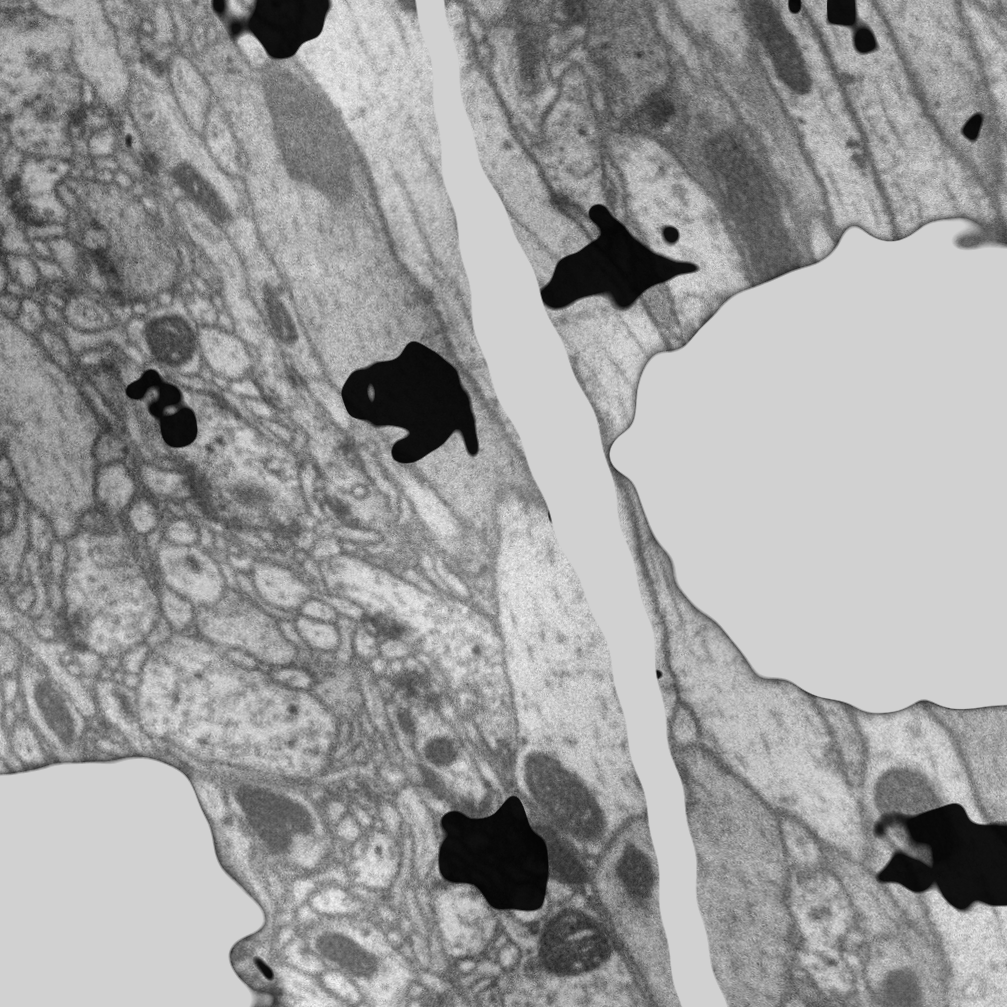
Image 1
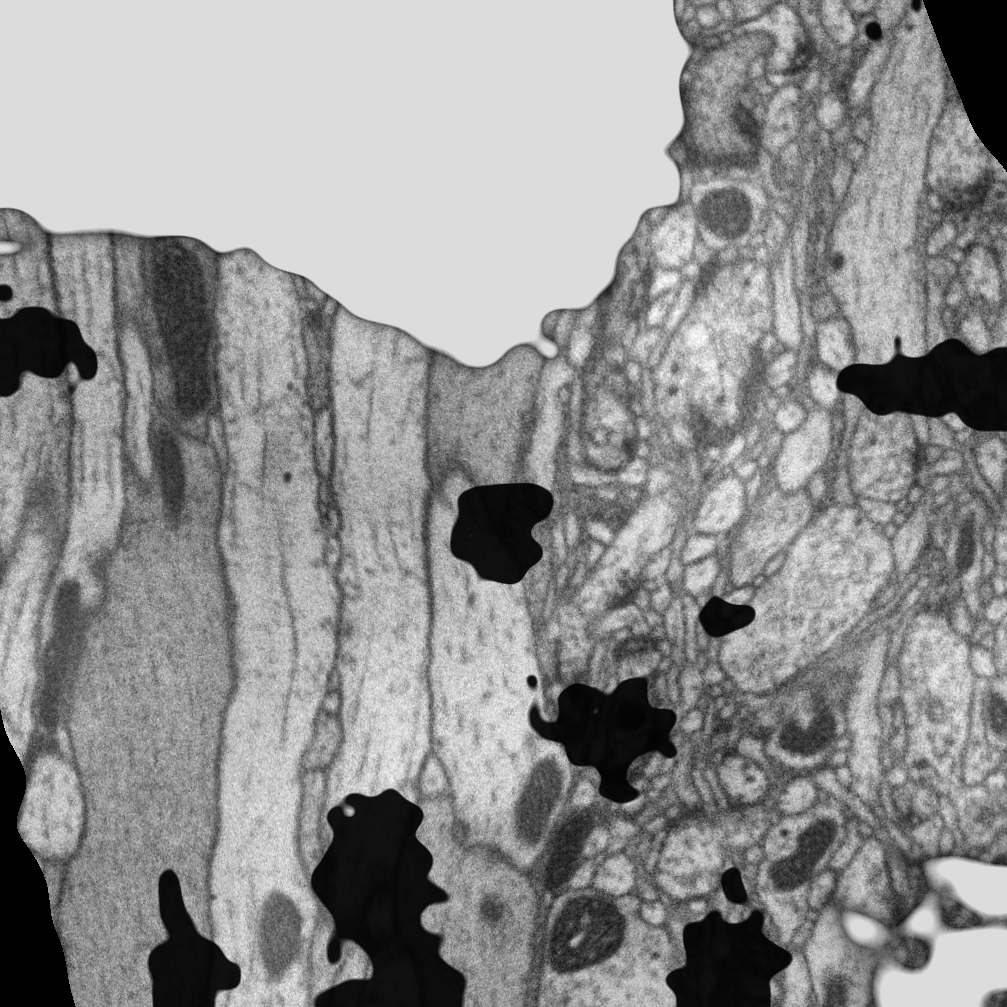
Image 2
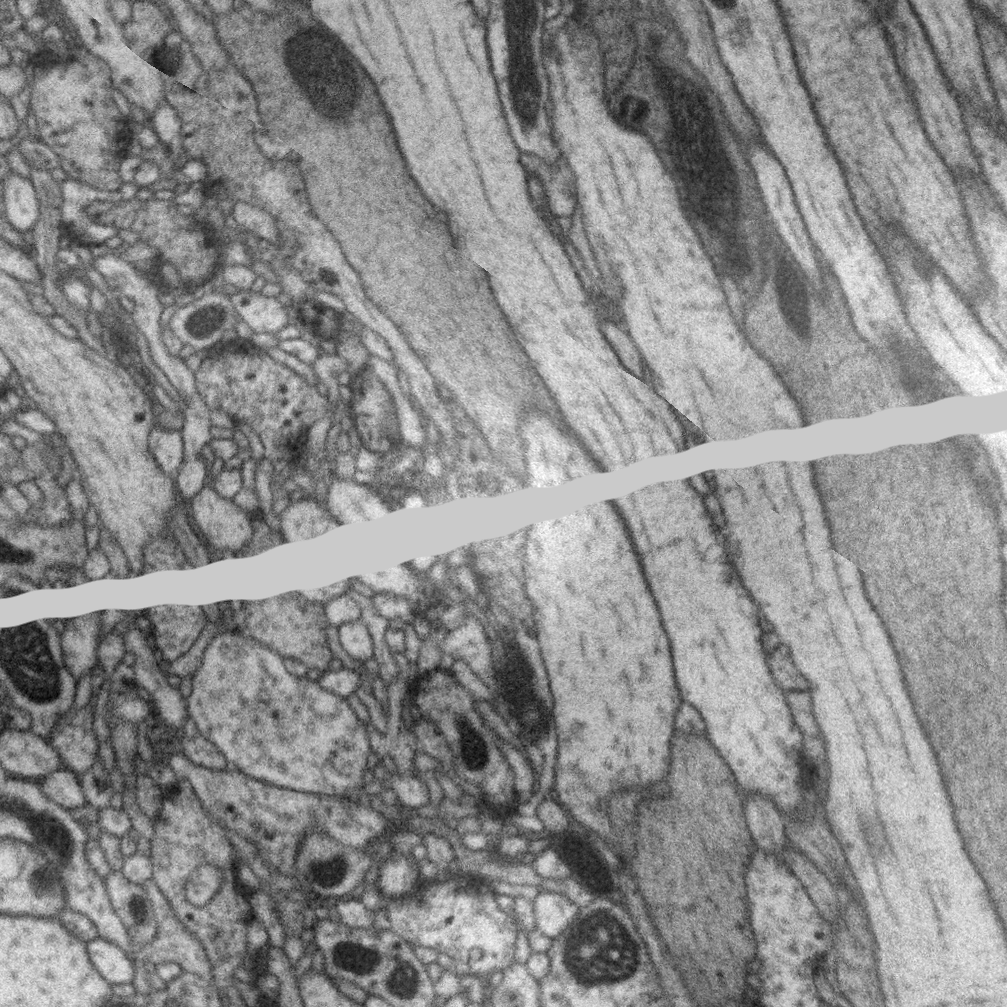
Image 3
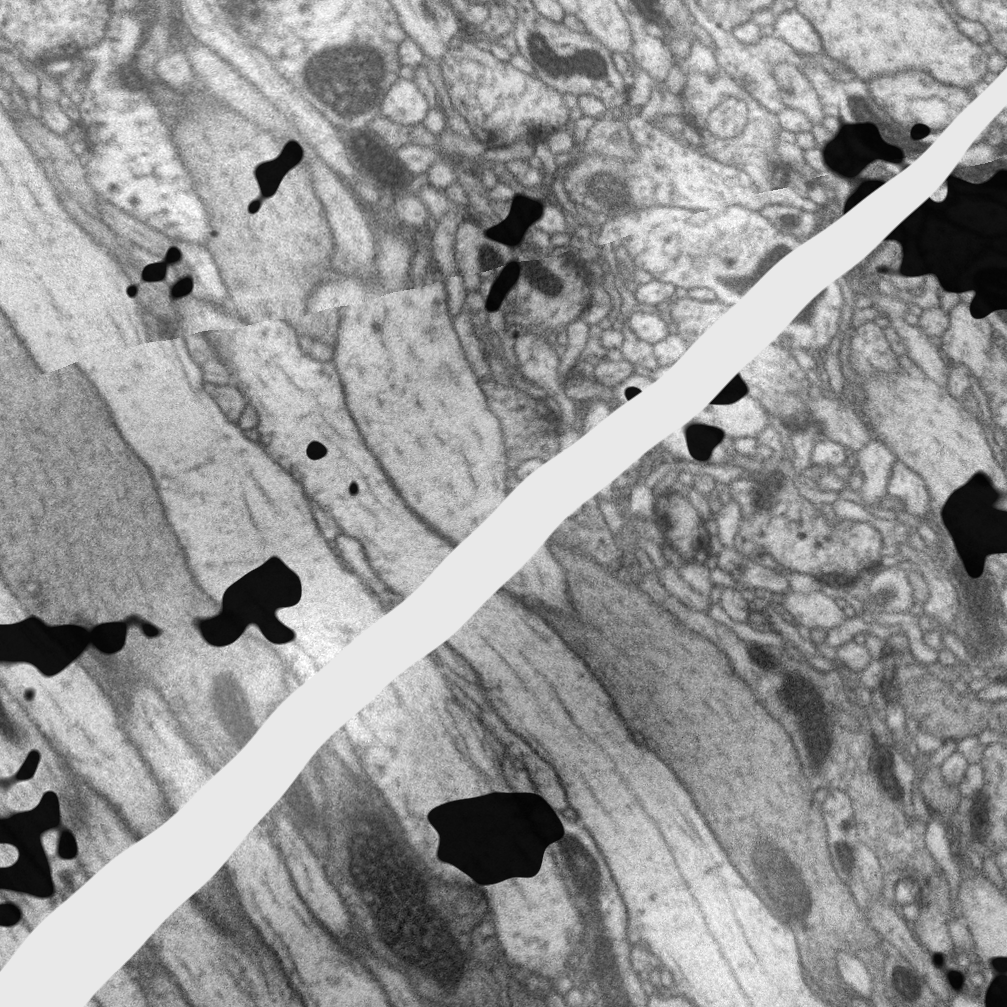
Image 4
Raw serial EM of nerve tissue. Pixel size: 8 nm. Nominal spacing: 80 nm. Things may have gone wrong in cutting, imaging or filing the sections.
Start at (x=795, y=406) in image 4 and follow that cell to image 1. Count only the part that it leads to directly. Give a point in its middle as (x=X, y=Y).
(x=235, y=625)

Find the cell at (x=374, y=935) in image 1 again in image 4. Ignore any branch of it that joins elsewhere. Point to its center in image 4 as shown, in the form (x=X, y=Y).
(x=569, y=61)

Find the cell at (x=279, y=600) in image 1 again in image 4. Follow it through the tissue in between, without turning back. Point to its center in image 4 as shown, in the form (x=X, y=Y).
(x=736, y=414)

